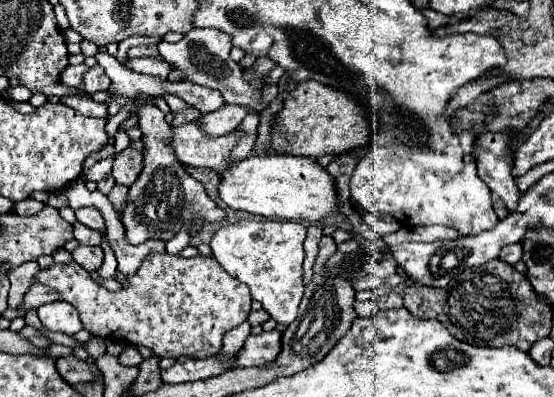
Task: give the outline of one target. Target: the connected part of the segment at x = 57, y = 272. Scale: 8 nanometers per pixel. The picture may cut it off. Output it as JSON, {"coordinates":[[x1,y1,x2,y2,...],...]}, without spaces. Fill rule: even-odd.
{"coordinates":[[149,255,141,267,137,269,137,273,133,277,127,277,129,287,123,287,117,293,107,291,105,287,97,285,91,275,81,269,81,265,77,263,69,263,69,265,53,265,51,269,39,271,37,273,37,283,49,285,51,289,59,291,61,299,71,303,81,317,83,329,91,331,97,337,103,339,119,339,131,345,145,345,149,349,153,349,153,353,157,357,193,357,193,359,205,359,205,357,213,357,219,353,221,349,221,337,241,325,249,311,251,311,251,293,249,287,239,283,235,277,231,277,215,257,203,257,197,255,193,259,185,259,185,257,175,257,175,255]]}

